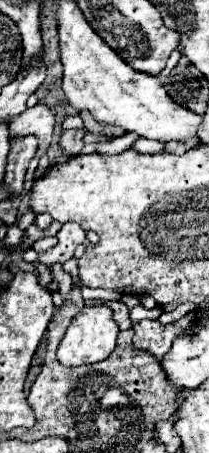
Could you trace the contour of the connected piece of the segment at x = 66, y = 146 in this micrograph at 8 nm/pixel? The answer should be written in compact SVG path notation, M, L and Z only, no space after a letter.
M78 129L78 131L64 131L60 137L60 149L66 155L78 155L84 147L82 143L82 135L86 133L86 129Z

